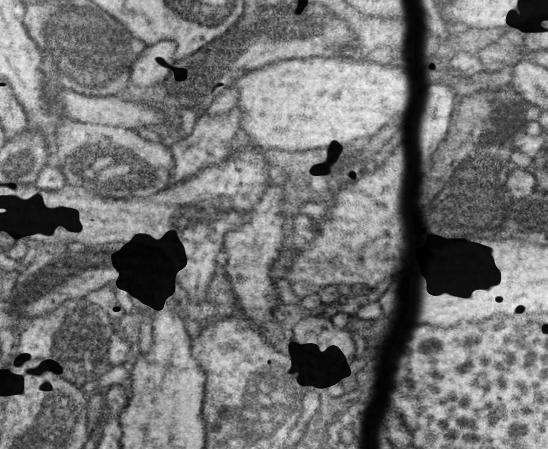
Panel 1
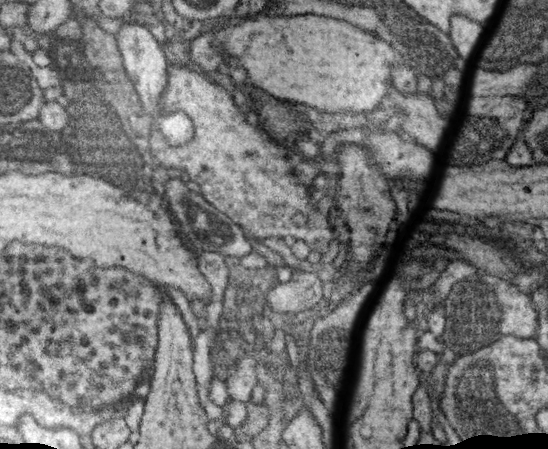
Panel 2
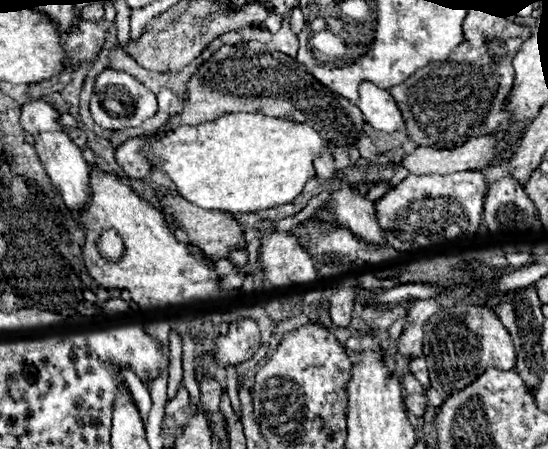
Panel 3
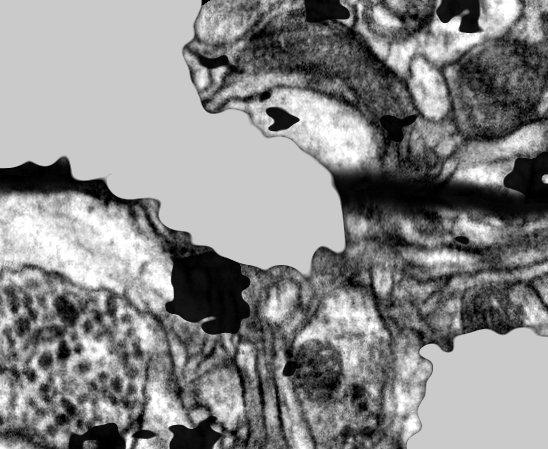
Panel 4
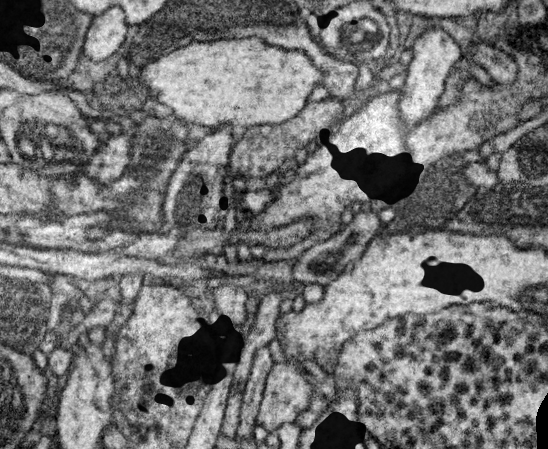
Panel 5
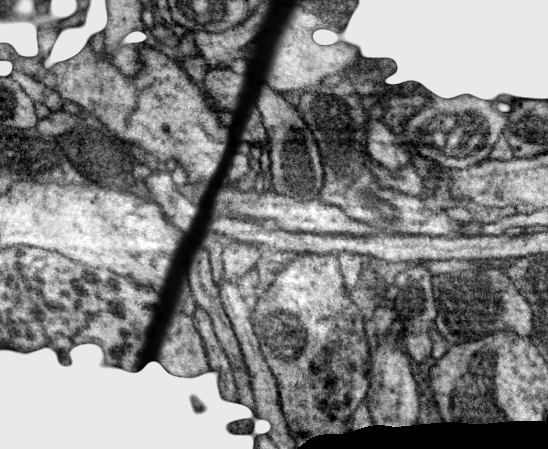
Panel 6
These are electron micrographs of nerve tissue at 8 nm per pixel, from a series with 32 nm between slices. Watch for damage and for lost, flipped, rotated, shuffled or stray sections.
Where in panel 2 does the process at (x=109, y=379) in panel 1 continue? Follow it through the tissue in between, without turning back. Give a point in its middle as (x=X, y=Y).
(x=428, y=342)

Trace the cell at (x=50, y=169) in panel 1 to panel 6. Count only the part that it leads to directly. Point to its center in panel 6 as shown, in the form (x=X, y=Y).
(x=502, y=152)

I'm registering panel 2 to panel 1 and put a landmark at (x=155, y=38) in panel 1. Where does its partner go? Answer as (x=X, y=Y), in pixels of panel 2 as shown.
(x=475, y=17)

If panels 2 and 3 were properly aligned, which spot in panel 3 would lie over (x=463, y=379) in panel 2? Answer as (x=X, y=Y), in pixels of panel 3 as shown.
(x=458, y=424)

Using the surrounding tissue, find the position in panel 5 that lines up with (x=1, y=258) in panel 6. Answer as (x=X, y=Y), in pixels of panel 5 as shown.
(x=507, y=316)

